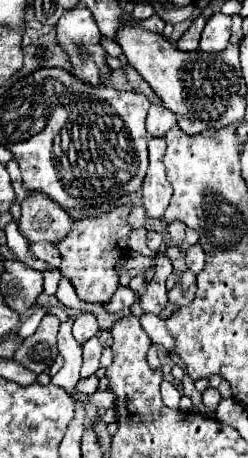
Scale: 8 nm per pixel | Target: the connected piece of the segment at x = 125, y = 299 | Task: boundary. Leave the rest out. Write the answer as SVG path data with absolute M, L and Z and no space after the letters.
M121 286L117 288L117 292L113 294L113 298L103 304L109 312L119 312L119 310L129 310L129 306L135 302L135 292L127 286Z

